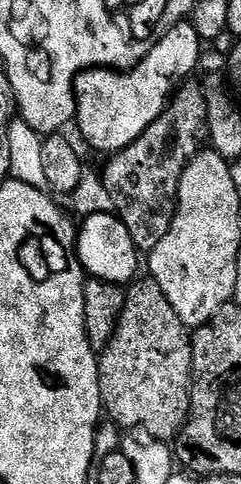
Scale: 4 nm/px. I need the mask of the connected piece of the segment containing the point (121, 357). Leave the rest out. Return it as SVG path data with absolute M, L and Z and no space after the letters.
M152 280L135 281L126 291L124 312L114 339L98 359L105 413L122 426L135 426L154 440L174 440L190 415L194 387L194 343L191 331Z

